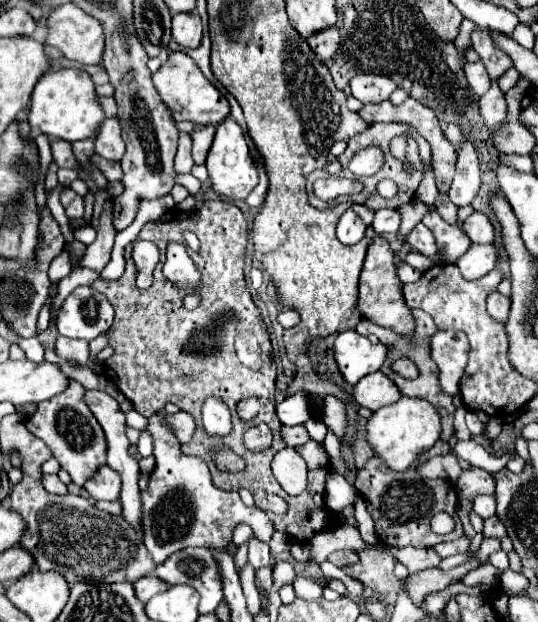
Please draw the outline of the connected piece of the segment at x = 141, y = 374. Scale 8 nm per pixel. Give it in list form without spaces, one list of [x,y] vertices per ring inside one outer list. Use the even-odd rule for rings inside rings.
[[[205,201],[201,211],[179,211],[171,209],[167,211],[159,221],[147,223],[137,240],[149,240],[159,247],[160,263],[153,272],[153,283],[149,289],[141,291],[135,285],[137,279],[137,267],[133,263],[131,250],[133,243],[125,248],[124,257],[126,260],[125,273],[117,281],[103,281],[97,279],[91,287],[99,293],[103,293],[113,309],[115,309],[115,323],[111,329],[111,347],[115,349],[115,355],[105,361],[105,375],[115,381],[115,385],[121,389],[121,393],[133,401],[135,411],[139,411],[143,417],[153,415],[157,409],[163,409],[167,403],[175,403],[181,411],[187,411],[195,417],[197,431],[191,439],[191,443],[183,445],[181,451],[185,455],[199,455],[207,461],[213,483],[219,489],[225,491],[237,491],[239,487],[245,487],[253,493],[255,505],[263,511],[267,511],[269,519],[273,521],[275,529],[281,533],[291,535],[299,543],[309,543],[319,531],[329,527],[335,519],[331,517],[329,507],[325,505],[325,479],[329,473],[329,455],[325,447],[311,439],[307,445],[297,447],[297,453],[307,461],[309,469],[309,487],[297,495],[289,497],[281,485],[275,481],[271,473],[271,459],[277,451],[285,449],[283,439],[279,437],[279,427],[271,427],[273,431],[273,443],[265,451],[251,451],[243,443],[243,435],[247,429],[257,427],[261,423],[269,425],[275,417],[275,365],[269,357],[269,365],[263,365],[259,371],[251,371],[245,365],[239,363],[233,339],[235,333],[249,327],[261,327],[259,323],[261,313],[257,311],[251,293],[247,289],[247,281],[243,275],[245,269],[245,251],[249,243],[249,229],[247,219],[243,217],[241,209],[235,207],[229,201]],[[191,231],[201,241],[201,251],[191,253],[193,261],[199,267],[201,273],[201,287],[199,293],[203,295],[201,305],[195,311],[183,309],[183,289],[175,289],[171,281],[167,281],[162,274],[162,265],[165,262],[167,241],[181,241],[185,245],[183,233]],[[207,397],[221,397],[221,401],[231,411],[231,423],[233,431],[221,439],[221,443],[215,443],[211,437],[207,437],[203,425],[201,425],[201,407]],[[257,397],[261,403],[261,411],[253,421],[241,421],[235,415],[235,405],[241,399]],[[229,447],[233,453],[237,453],[245,461],[245,469],[237,473],[221,471],[217,469],[213,461],[213,453]],[[275,493],[283,497],[289,503],[289,511],[285,515],[273,515],[267,509],[267,495]]]

